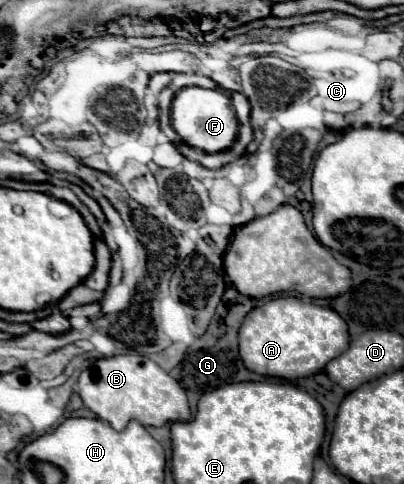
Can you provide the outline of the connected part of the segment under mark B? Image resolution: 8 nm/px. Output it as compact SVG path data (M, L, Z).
M116 355L98 359L80 373L78 395L98 419L108 421L116 431L122 431L132 419L152 427L190 419L188 399L180 383L144 355Z

